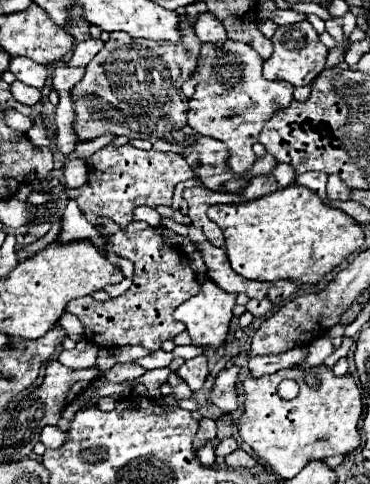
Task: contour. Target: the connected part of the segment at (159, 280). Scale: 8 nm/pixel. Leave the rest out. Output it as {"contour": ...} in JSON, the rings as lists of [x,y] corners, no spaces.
{"contour":[[[101,219],[98,227],[102,229],[102,232],[110,232],[107,235],[103,235],[106,243],[113,243],[113,250],[118,255],[125,255],[127,259],[131,259],[134,264],[133,285],[121,295],[121,297],[115,297],[111,301],[95,301],[93,297],[79,297],[79,299],[71,299],[67,303],[67,313],[73,313],[75,317],[79,317],[83,329],[85,329],[85,337],[99,345],[99,347],[121,347],[121,345],[141,345],[145,349],[151,349],[151,351],[157,351],[161,347],[163,341],[167,339],[173,339],[175,335],[179,335],[181,331],[185,331],[185,325],[175,321],[173,319],[173,311],[187,299],[191,299],[193,295],[197,295],[199,291],[199,283],[195,279],[195,273],[185,257],[185,253],[177,247],[171,247],[169,243],[163,241],[163,235],[161,233],[155,233],[151,225],[143,223],[143,221],[131,221],[125,229],[121,229],[117,223],[110,219]]]}

